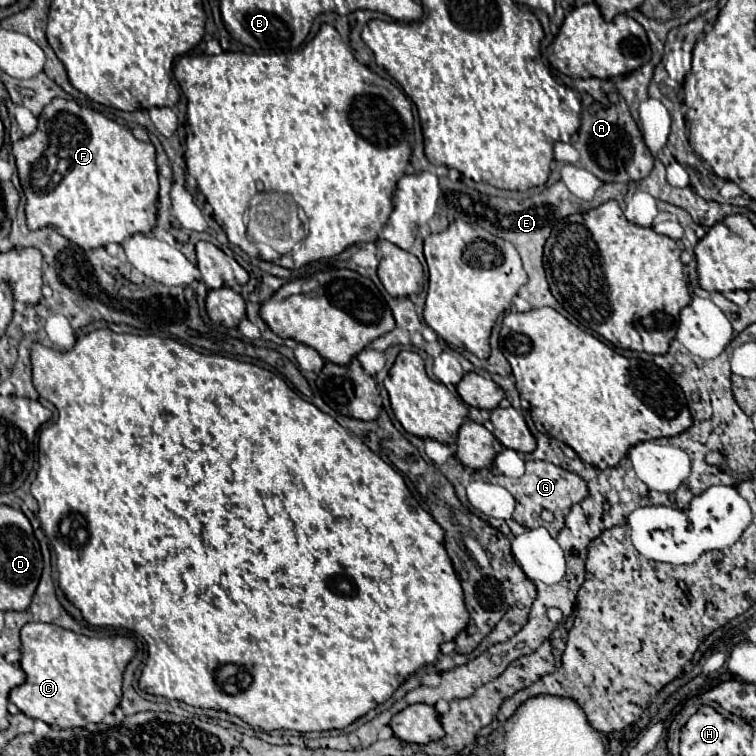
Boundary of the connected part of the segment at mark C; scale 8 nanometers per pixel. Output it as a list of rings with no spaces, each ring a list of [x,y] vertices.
[[[27,623],[21,629],[21,645],[21,669],[27,679],[9,693],[9,701],[27,717],[73,729],[101,723],[119,705],[123,671],[135,657],[129,637],[85,637],[49,623]]]

